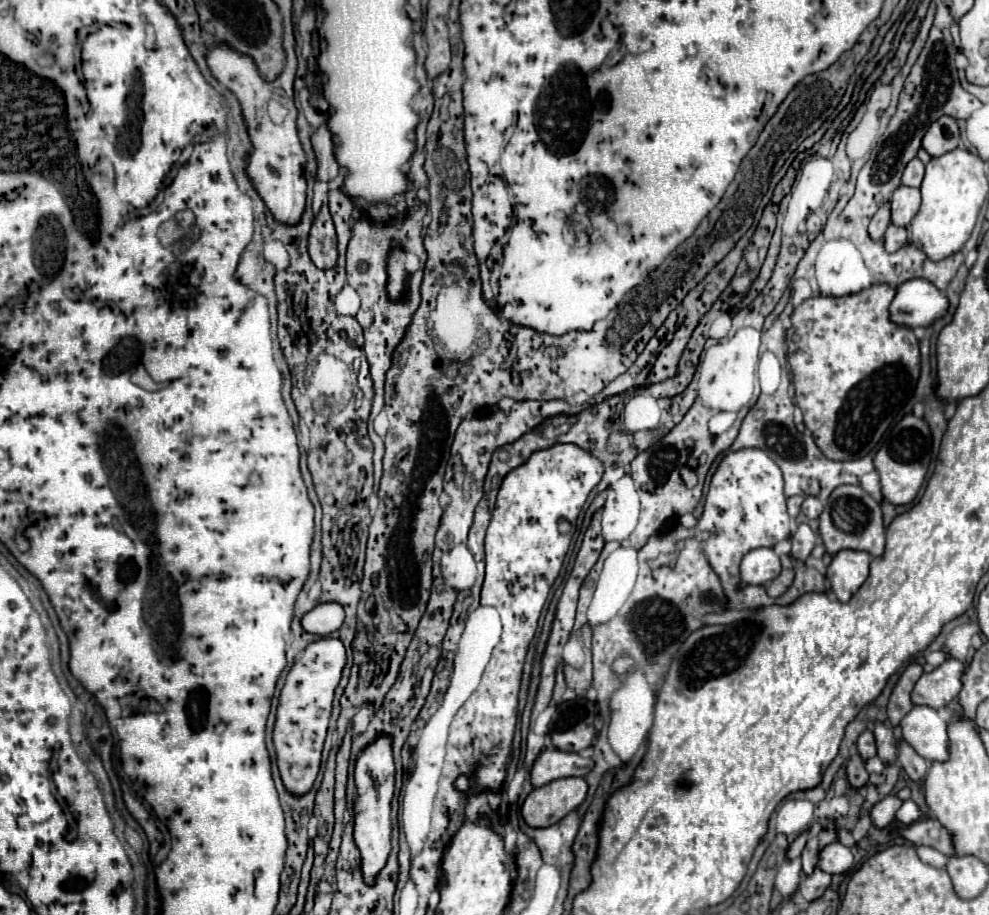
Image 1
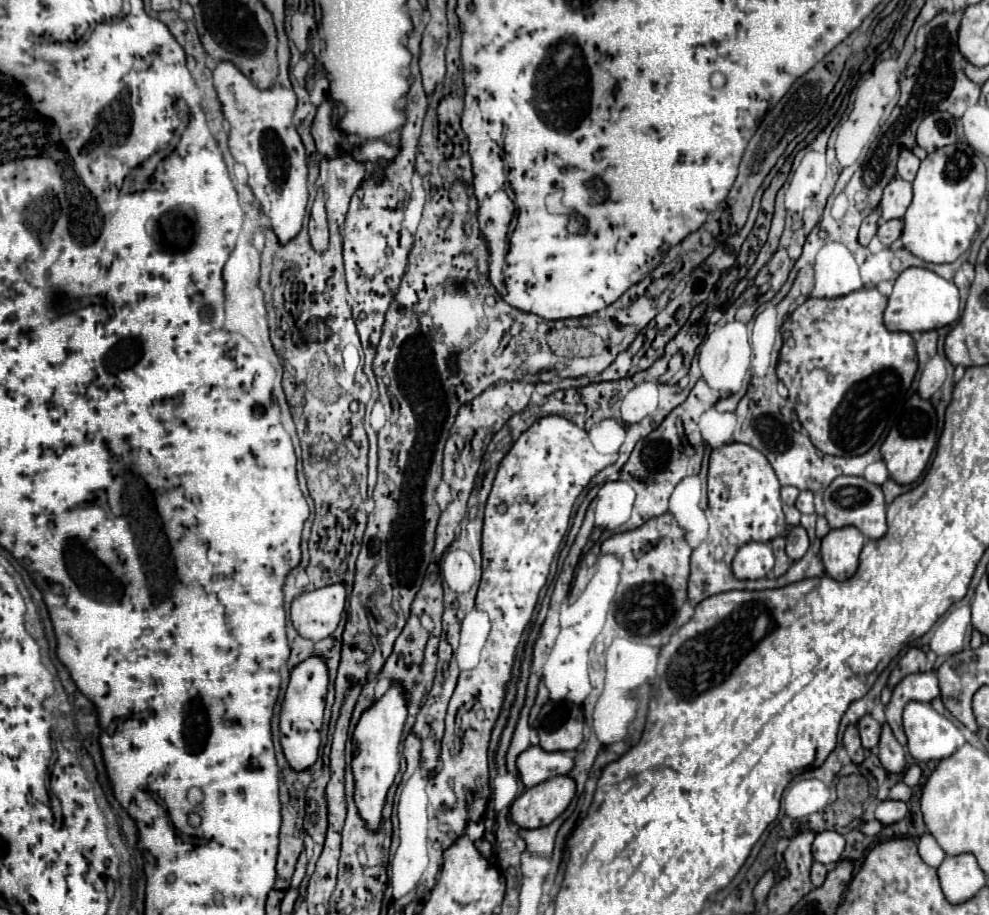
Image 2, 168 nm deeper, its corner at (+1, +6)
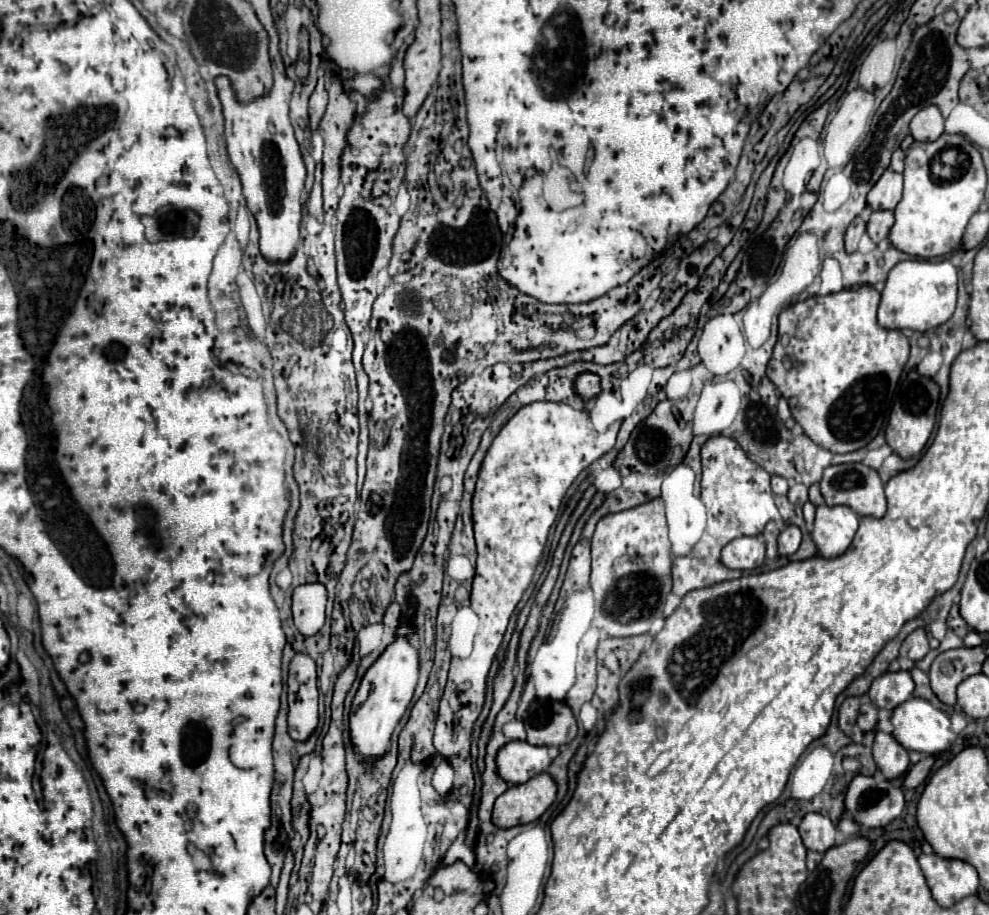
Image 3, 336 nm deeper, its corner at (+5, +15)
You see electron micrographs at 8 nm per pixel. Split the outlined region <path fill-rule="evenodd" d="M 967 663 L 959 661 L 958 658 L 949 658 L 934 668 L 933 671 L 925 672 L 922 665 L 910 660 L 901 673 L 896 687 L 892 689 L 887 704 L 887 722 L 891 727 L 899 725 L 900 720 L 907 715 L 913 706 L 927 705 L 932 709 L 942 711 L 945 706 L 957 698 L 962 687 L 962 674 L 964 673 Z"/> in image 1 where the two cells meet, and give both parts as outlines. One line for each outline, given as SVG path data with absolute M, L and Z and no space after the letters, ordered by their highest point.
M949 658L933 671L924 672L910 693L913 706L927 705L932 709L944 710L961 691L965 667L967 663Z
M912 660L908 661L905 668L898 679L898 683L896 683L896 687L892 689L887 704L887 722L893 728L899 725L900 720L911 711L913 704L910 700L910 693L925 672L922 665L918 665Z

